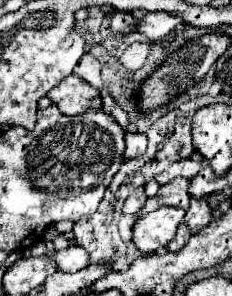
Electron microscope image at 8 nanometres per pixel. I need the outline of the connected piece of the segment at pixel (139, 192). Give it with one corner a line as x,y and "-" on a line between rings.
141,186
141,188
135,188
135,190
129,194
129,198
125,200
121,212
123,212
123,214
135,214
135,212
145,204
145,200
147,200
147,196
145,196
145,192
143,192
143,186

